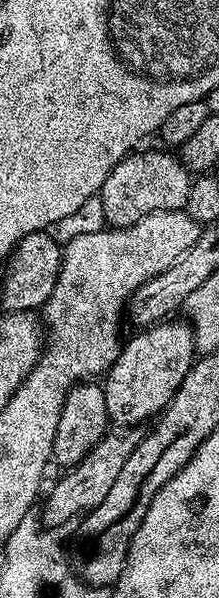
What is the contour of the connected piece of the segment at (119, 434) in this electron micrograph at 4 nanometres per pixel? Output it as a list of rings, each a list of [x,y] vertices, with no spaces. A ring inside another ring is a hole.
[[[119,428],[116,432],[109,432],[101,439],[96,446],[91,449],[89,456],[85,460],[78,462],[74,468],[68,469],[64,478],[59,478],[55,482],[55,487],[46,494],[42,499],[43,518],[42,521],[48,527],[59,528],[62,522],[67,522],[70,518],[82,515],[84,512],[91,510],[109,493],[109,488],[117,481],[117,475],[121,472],[121,467],[129,456],[133,456],[133,448],[141,444],[144,431],[139,428]]]

